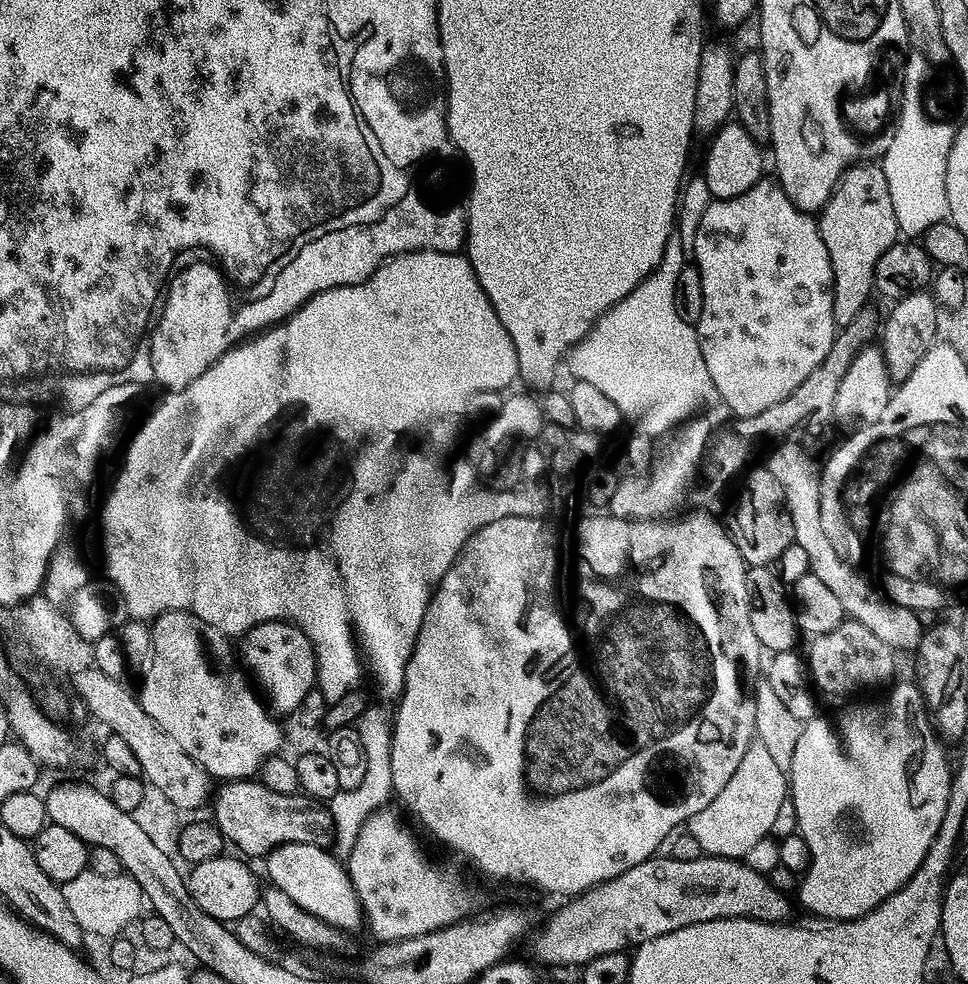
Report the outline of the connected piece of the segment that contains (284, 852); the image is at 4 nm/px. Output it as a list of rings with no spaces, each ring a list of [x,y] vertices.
[[[286,843],[280,848],[268,853],[266,863],[268,863],[268,876],[271,887],[282,890],[282,894],[292,898],[294,902],[309,912],[314,918],[320,918],[322,922],[326,922],[330,926],[340,929],[341,932],[349,934],[355,933],[356,927],[365,923],[364,911],[360,908],[360,899],[352,885],[352,879],[348,876],[348,869],[343,863],[340,864],[335,860],[337,857],[331,851],[328,853],[327,847],[318,844],[294,844]]]

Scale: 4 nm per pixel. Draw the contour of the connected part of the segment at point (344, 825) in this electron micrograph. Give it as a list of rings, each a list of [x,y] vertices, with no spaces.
[[[370,712],[360,717],[358,731],[362,750],[366,754],[366,778],[362,778],[362,786],[358,786],[354,790],[342,790],[338,794],[334,794],[334,798],[330,801],[334,848],[340,854],[346,854],[352,849],[358,838],[358,830],[362,830],[362,826],[370,818],[370,814],[374,814],[379,808],[385,807],[394,796],[392,771],[390,770],[392,729],[389,721],[374,715],[374,712]]]

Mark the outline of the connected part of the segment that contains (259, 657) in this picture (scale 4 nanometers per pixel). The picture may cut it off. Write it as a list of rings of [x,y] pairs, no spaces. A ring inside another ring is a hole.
[[[271,620],[268,624],[260,624],[252,629],[243,637],[242,643],[244,643],[243,659],[246,664],[246,659],[248,659],[247,667],[250,672],[250,667],[252,667],[251,675],[254,680],[254,675],[256,675],[255,683],[267,707],[276,714],[281,714],[280,712],[299,713],[300,704],[317,683],[316,648],[304,629],[291,622]]]

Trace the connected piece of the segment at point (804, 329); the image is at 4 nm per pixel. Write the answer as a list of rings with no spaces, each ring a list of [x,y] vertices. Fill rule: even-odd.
[[[762,178],[746,194],[738,194],[734,198],[725,200],[709,199],[708,205],[704,208],[704,213],[700,216],[700,221],[696,224],[696,233],[690,240],[690,252],[694,257],[696,268],[700,271],[702,278],[702,314],[700,321],[695,324],[696,333],[702,346],[702,358],[706,358],[706,370],[710,370],[710,378],[716,387],[716,396],[733,413],[736,418],[762,414],[762,410],[770,410],[770,406],[775,406],[782,402],[798,386],[802,386],[802,381],[830,354],[830,346],[836,340],[838,325],[834,318],[834,306],[832,305],[832,263],[830,254],[826,254],[826,242],[822,242],[820,225],[809,213],[801,212],[790,202],[790,198],[780,189],[779,183],[772,178]]]

